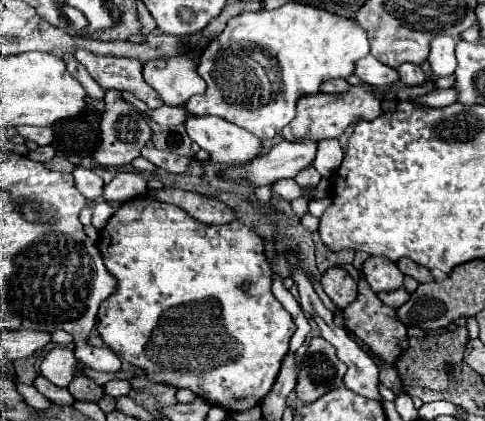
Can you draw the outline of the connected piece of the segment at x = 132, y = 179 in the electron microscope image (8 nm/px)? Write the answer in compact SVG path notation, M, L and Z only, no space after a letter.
M121 172L117 176L127 176L127 178L113 178L105 186L105 201L127 201L135 196L141 196L147 190L145 178L135 174L135 172Z

